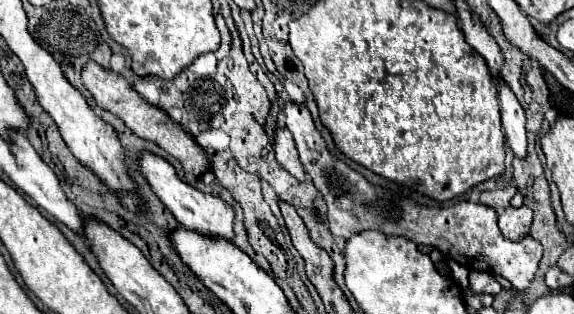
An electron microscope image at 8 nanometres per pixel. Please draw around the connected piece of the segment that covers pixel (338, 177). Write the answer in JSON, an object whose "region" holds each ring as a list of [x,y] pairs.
{"region":[[[286,102],[282,110],[286,116],[286,128],[292,132],[304,170],[328,206],[328,228],[334,236],[348,240],[364,230],[378,230],[388,236],[404,236],[416,244],[428,244],[444,254],[450,254],[468,270],[486,270],[504,276],[516,288],[516,294],[524,294],[530,288],[540,260],[544,258],[544,248],[538,240],[532,236],[526,236],[520,242],[504,238],[498,230],[496,210],[488,208],[486,204],[458,202],[448,208],[426,208],[418,206],[410,198],[402,198],[390,190],[372,186],[362,174],[354,172],[348,164],[328,152],[304,104]]]}

